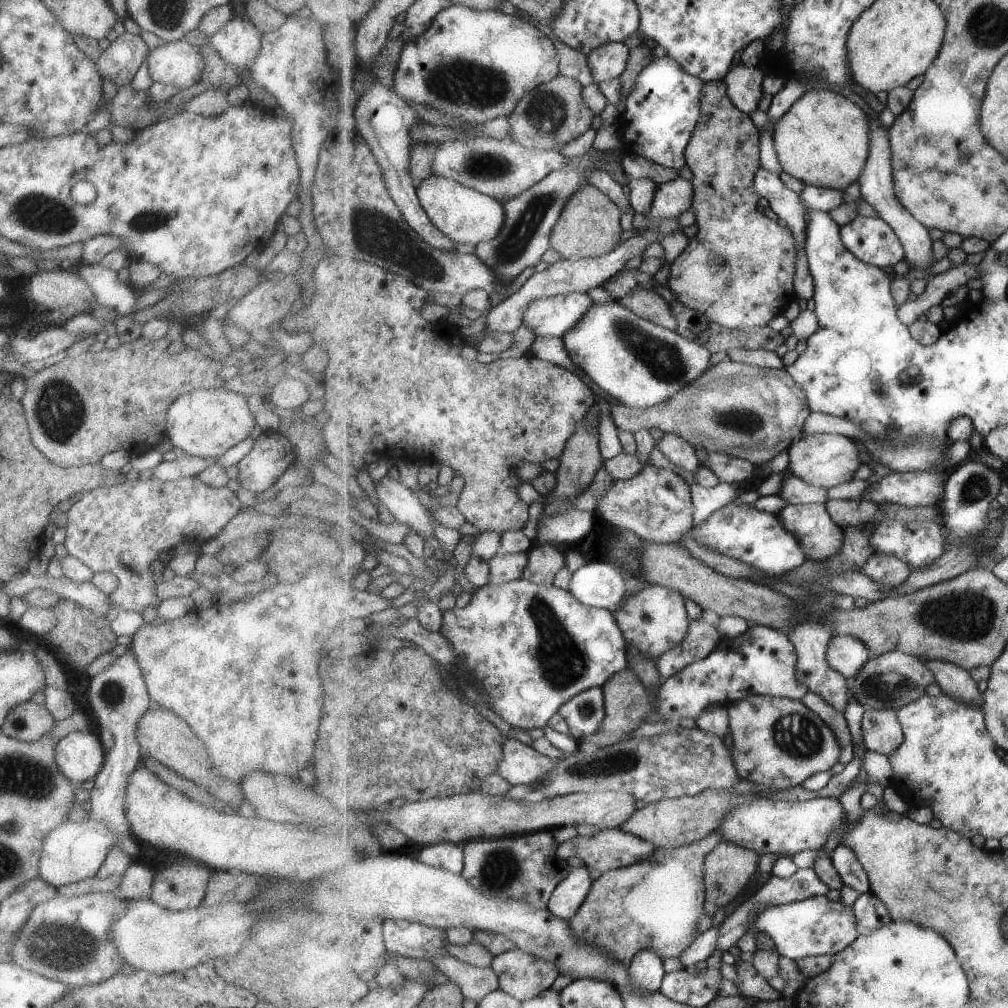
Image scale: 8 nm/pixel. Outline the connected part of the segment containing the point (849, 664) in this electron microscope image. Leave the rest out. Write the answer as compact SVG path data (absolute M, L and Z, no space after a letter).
M835 635L827 652L829 664L849 680L872 659L869 647L851 635Z

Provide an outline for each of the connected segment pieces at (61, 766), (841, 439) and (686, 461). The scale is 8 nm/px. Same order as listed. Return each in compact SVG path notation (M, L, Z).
M90 730L71 731L58 740L54 751L58 772L79 784L98 773L106 753L100 735Z
M809 433L797 438L789 448L789 454L790 470L795 476L827 490L853 480L857 468L863 464L854 440L837 433Z
M663 432L662 438L655 445L673 466L684 468L693 474L703 466L697 458L696 448L681 435Z

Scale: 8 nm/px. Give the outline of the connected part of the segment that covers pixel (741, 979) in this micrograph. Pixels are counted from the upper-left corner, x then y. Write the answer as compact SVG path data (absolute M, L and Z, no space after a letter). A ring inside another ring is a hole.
M737 960L735 966L738 972L735 986L737 986L740 994L762 1001L774 1001L783 998L781 991L775 990L752 962Z

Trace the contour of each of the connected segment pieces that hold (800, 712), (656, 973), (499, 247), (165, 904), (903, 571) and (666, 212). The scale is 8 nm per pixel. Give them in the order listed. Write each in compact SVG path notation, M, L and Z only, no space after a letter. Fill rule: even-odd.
M749 695L727 705L730 714L732 757L738 776L774 790L803 784L813 773L829 771L839 762L841 746L825 720L800 700Z
M654 950L638 952L628 968L632 985L644 991L659 991L666 975L663 960L664 958Z
M589 150L585 154L568 159L568 165L555 173L549 174L517 198L504 203L506 210L505 222L502 224L501 232L489 242L480 242L475 246L475 254L494 272L501 283L508 285L520 277L527 269L537 266L543 258L543 254L552 248L552 232L555 225L560 221L561 213L570 199L570 196L585 185L589 185L581 174L587 168L609 173L617 182L627 185L630 179L627 178L625 170L619 164L600 165L593 162L593 154L604 153L601 151Z
M177 860L155 872L150 900L168 911L199 908L211 872L205 865L191 861Z
M877 552L862 568L863 573L871 580L884 585L885 589L897 589L904 585L912 571L912 568L904 560Z
M677 177L672 181L661 183L644 214L650 221L658 221L663 218L677 218L685 210L691 210L694 197L694 185L692 181Z

